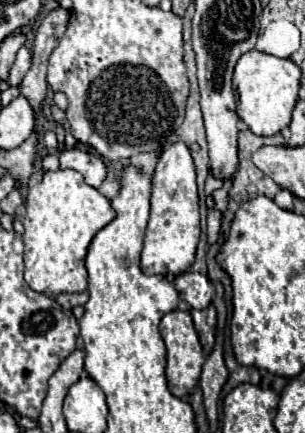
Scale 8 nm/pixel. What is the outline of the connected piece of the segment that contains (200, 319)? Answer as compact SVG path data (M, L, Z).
M210 304L210 308L190 310L190 314L194 318L194 326L200 336L202 348L206 354L210 354L214 348L214 340L216 340L216 308Z

